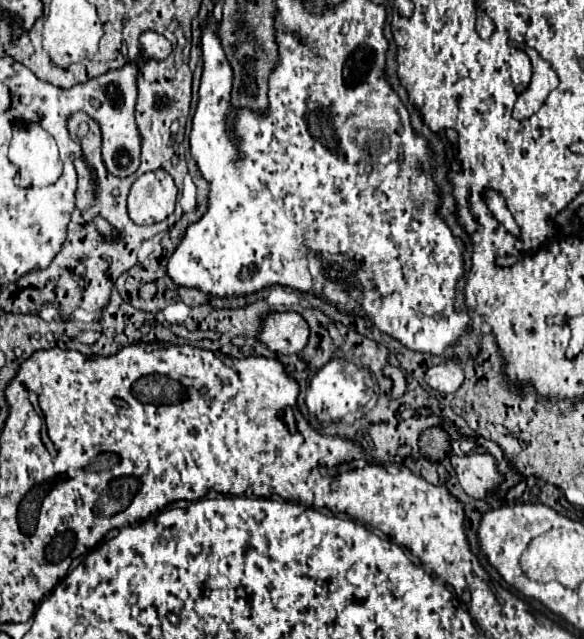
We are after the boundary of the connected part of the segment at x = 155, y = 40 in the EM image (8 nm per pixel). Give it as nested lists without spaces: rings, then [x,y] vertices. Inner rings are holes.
[[[145,31],[139,37],[139,43],[141,43],[139,59],[167,59],[171,53],[171,43],[155,31]]]

